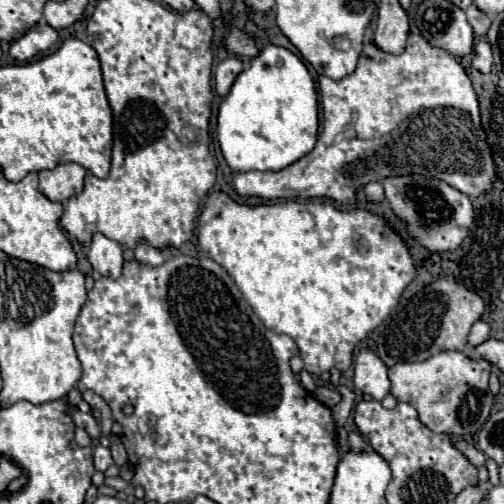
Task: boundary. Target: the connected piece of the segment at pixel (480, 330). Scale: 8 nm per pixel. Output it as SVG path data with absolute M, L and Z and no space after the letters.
M478 320L474 326L472 326L472 332L468 336L468 344L470 346L476 346L480 342L484 342L488 338L488 332L490 332L490 324L484 322L484 320Z

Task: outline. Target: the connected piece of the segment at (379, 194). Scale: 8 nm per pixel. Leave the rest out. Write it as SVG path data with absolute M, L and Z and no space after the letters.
M370 182L370 184L366 184L366 186L364 186L364 194L366 194L368 202L376 202L376 204L380 204L380 202L384 200L384 190L382 190L382 186L380 186L378 182Z

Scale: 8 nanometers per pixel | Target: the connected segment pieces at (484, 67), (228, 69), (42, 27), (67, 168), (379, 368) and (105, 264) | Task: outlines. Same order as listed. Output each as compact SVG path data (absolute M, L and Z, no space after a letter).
M478 40L476 46L474 46L474 60L472 60L472 66L480 72L490 72L494 64L494 58L492 58L492 50L490 50L490 44L486 40Z
M226 58L218 64L214 80L216 80L216 92L220 96L226 96L230 86L234 84L236 76L242 72L242 62L238 58Z
M42 20L32 30L28 30L22 38L12 42L10 56L20 62L26 62L26 60L34 58L36 54L46 52L56 40L58 40L58 32Z
M60 164L54 170L40 172L40 190L52 202L68 202L74 194L82 192L86 170L80 164Z
M362 348L356 354L354 364L356 390L374 396L374 400L382 400L390 392L390 380L386 372L388 372L386 364L370 348Z
M94 234L88 246L88 260L92 268L106 278L118 278L118 274L122 274L122 266L124 266L122 248L118 242L102 234Z

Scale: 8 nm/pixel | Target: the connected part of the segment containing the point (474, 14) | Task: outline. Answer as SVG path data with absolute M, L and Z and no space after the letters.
M468 6L466 8L466 16L468 16L468 22L470 26L474 28L474 34L476 36L484 36L490 28L490 16L488 14L482 14L482 10L478 10L478 6Z

